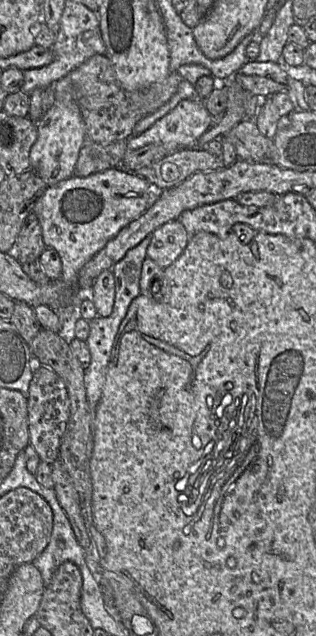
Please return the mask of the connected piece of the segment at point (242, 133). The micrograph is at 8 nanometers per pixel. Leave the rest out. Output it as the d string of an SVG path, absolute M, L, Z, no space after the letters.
M244 119L223 137L233 144L240 160L253 163L273 161L274 142L260 134L252 119Z

